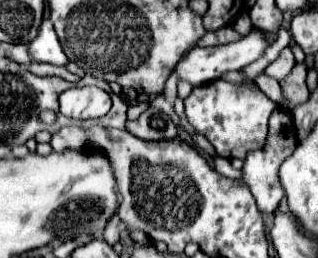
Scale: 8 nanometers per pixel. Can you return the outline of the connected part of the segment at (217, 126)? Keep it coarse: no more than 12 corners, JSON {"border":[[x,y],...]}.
{"border":[[281,27],[241,83],[215,79],[185,99],[185,119],[219,157],[265,145],[277,105],[254,79],[291,41]]}

